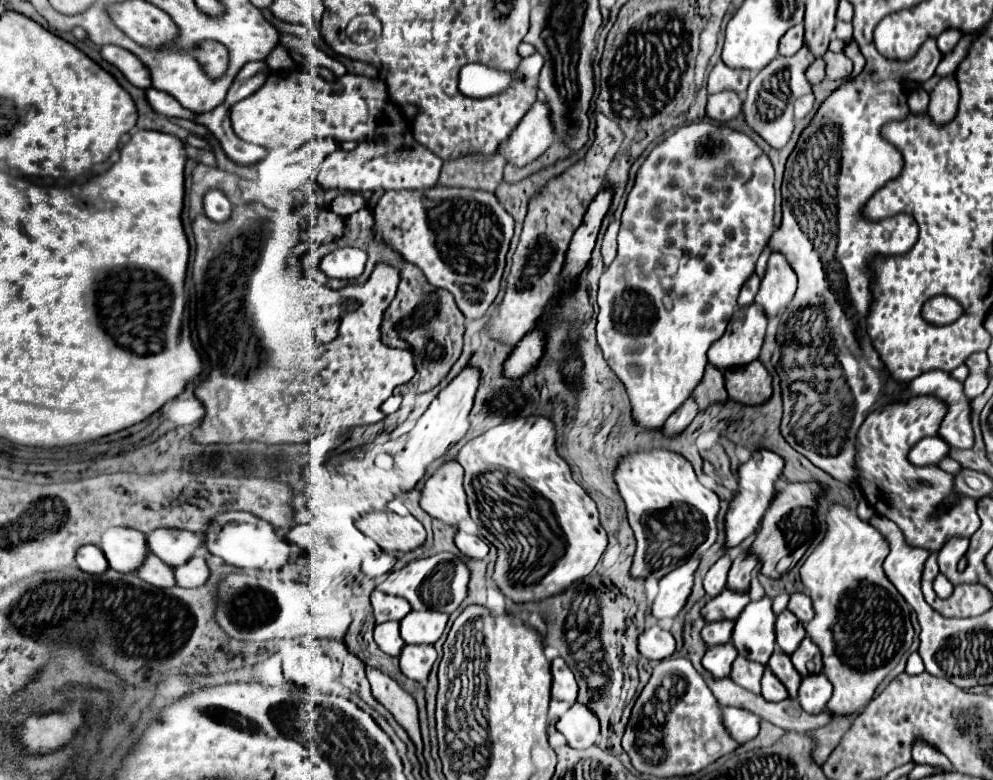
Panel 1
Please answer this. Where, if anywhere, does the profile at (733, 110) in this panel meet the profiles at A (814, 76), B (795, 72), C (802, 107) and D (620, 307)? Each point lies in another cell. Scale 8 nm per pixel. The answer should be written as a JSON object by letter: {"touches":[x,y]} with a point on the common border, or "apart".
{"A":"apart","B":{"touches":[741,106]},"C":"apart","D":{"touches":[718,122]}}

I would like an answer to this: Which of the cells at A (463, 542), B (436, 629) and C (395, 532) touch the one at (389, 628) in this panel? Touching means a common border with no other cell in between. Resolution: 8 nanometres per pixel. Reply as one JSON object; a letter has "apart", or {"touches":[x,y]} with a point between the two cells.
{"A":"apart","B":{"touches":[400,634]},"C":"apart"}

